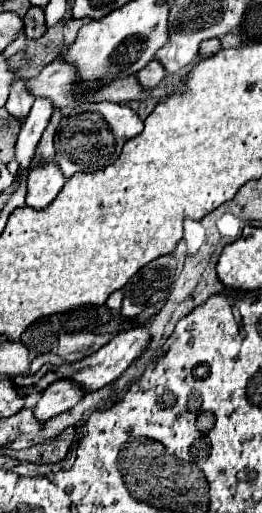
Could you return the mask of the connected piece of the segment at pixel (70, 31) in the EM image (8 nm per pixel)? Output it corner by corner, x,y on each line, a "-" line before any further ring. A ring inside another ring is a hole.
67,19
65,21
65,45
67,47
71,47
73,45
73,41
77,39
77,33
79,33
79,29
83,27
83,25
87,25
91,19

